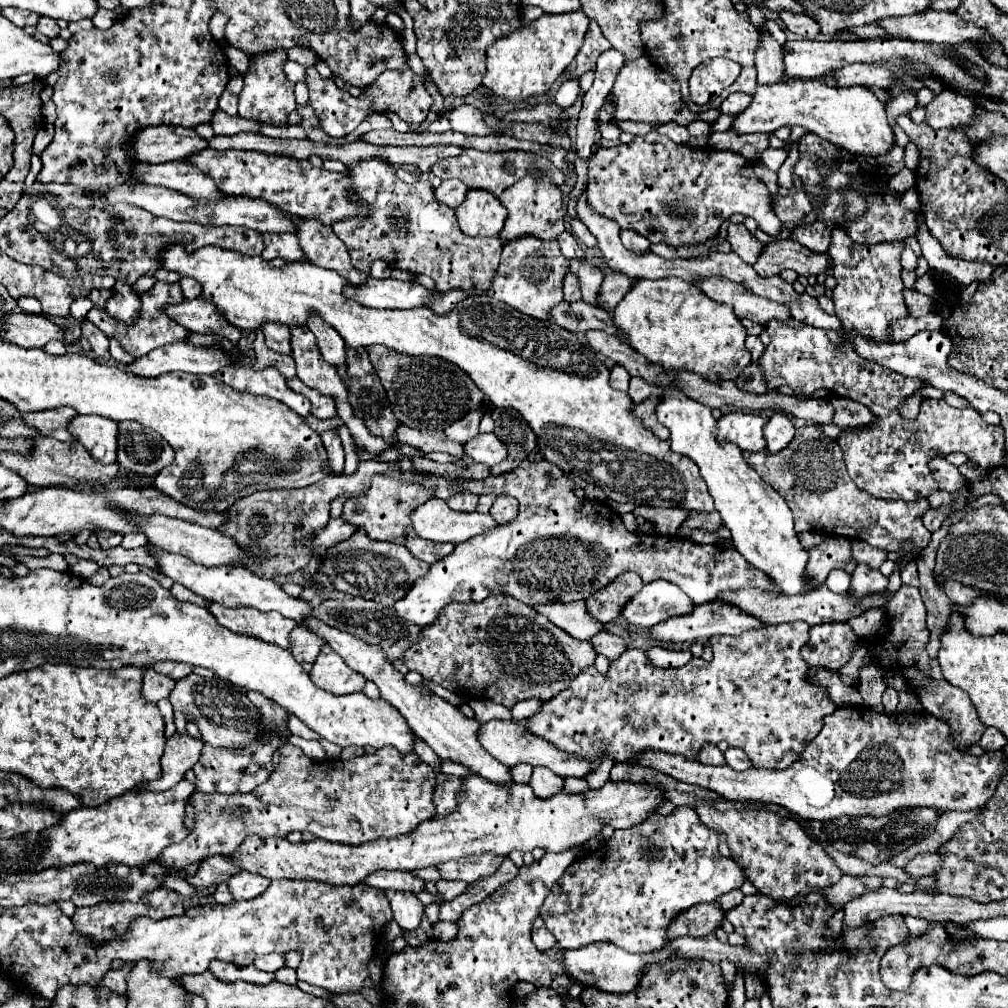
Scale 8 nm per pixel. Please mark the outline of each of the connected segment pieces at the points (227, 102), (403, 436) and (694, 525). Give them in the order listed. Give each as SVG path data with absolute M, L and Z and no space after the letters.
M225 89L225 93L221 93L221 97L219 97L219 109L225 111L227 115L237 115L237 95L233 95Z
M401 425L397 431L395 431L395 437L399 443L407 443L423 453L433 453L433 451L445 451L449 455L453 455L455 459L461 459L463 457L463 445L461 443L455 443L455 441L449 441L445 437L443 431L433 431L433 433L421 433L417 429L411 429L411 427L405 427Z
M717 511L712 513L698 513L689 517L689 519L681 524L682 528L688 528L690 530L703 529L710 533L717 532L721 525L722 519Z

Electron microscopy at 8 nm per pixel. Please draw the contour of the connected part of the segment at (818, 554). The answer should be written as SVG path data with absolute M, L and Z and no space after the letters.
M827 537L825 543L807 549L809 565L805 569L805 577L815 585L825 583L829 571L843 569L849 575L855 571L857 561L851 557L851 543L847 537Z

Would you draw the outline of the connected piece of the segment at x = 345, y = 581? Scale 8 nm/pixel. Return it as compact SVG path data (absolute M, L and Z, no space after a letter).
M359 529L347 541L327 551L327 555L321 559L319 571L333 581L337 591L393 605L395 601L407 595L407 591L419 577L423 577L429 571L429 565L413 557L403 545L373 541L365 533L365 529Z

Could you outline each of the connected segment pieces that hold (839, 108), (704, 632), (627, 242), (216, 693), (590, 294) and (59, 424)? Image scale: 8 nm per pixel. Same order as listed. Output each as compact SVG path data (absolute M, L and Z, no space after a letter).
M781 81L777 85L759 85L751 105L741 111L735 119L735 123L731 125L733 131L737 133L771 133L779 127L793 127L793 125L801 125L805 127L809 133L815 133L823 139L827 139L829 143L847 149L849 153L859 153L859 155L867 155L867 157L879 157L889 153L895 147L895 133L893 127L887 121L885 115L885 105L881 101L877 101L877 97L867 89L867 87L831 87L831 85L817 85L817 93L815 93L815 81Z
M713 601L709 605L697 605L695 611L687 617L671 617L665 623L659 623L655 627L649 629L653 639L661 639L661 641L675 641L675 643L683 643L683 641L707 641L713 635L741 635L743 631L749 629L761 629L765 627L765 623L741 609L737 609L735 605L723 603L723 601Z
M621 229L621 241L623 241L623 245L627 247L627 249L631 249L631 251L635 251L635 253L645 253L645 251L649 251L649 241L645 239L645 237L641 237L641 235L637 235L637 233L633 233L631 229Z
M189 675L177 681L177 687L171 693L171 703L175 711L185 713L189 721L193 721L205 743L219 747L219 749L245 749L249 741L255 741L261 735L261 713L259 709L247 699L243 691L233 689L227 681L217 677L207 679L199 675Z
M569 261L571 271L577 273L579 283L581 283L581 293L583 293L583 301L585 303L593 303L597 307L597 293L601 291L601 281L603 281L603 273L589 265L587 261Z
M61 407L61 409L53 409L53 411L39 411L39 413L23 413L23 419L29 427L35 427L41 435L53 437L59 441L75 439L67 431L67 425L73 417L77 417L77 413L69 407Z

